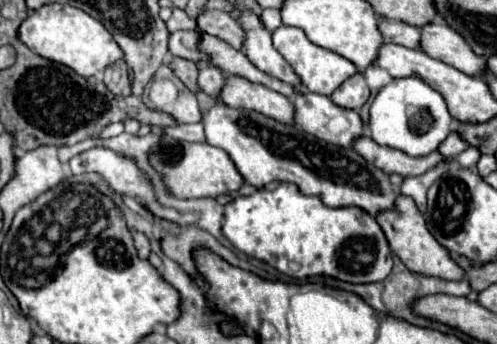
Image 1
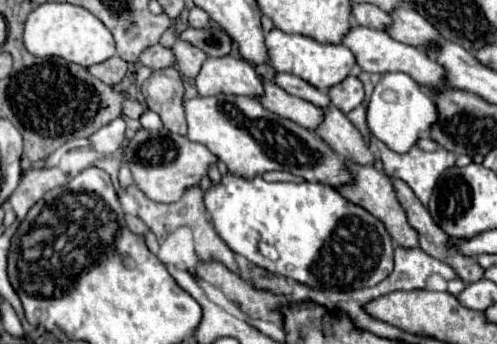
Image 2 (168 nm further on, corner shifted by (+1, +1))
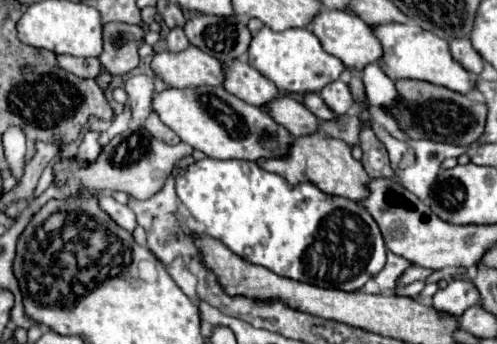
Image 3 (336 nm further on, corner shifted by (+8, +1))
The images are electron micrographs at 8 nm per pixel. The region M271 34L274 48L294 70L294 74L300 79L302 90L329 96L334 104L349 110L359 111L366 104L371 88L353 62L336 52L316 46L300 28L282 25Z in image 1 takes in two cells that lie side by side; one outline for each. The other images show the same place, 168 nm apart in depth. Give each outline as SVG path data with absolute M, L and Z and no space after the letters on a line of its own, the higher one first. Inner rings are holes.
M282 25L271 34L274 48L282 54L289 66L292 67L294 74L300 79L301 87L304 91L331 96L332 92L344 80L353 76L358 70L357 66L347 58L344 58L344 56L310 42L300 28Z
M357 70L353 76L344 80L329 96L332 102L349 110L361 110L371 95L370 85L366 84L367 82L362 74L362 72Z

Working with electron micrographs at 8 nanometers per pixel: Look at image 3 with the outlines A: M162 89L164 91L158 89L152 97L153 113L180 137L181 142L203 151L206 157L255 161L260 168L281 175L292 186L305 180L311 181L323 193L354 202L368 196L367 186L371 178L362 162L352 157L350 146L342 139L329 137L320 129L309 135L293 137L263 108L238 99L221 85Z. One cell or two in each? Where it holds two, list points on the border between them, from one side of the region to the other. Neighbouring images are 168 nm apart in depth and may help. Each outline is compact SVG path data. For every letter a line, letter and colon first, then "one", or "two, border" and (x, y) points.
A: two, border (294, 137), (291, 140), (289, 150), (281, 157), (259, 158), (255, 161)

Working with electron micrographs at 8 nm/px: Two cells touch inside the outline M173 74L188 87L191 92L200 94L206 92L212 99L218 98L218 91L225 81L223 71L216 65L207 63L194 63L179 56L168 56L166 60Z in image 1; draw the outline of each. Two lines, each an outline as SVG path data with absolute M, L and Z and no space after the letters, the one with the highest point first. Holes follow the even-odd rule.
M173 55L168 56L166 63L168 63L168 66L173 70L173 74L179 78L179 80L183 82L191 92L200 94L200 89L197 85L197 63Z
M199 63L197 70L197 85L200 92L206 92L212 99L218 98L218 91L221 90L221 85L225 81L223 71L220 71L216 65L207 63Z

